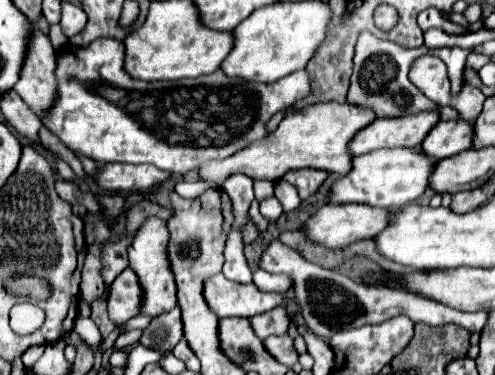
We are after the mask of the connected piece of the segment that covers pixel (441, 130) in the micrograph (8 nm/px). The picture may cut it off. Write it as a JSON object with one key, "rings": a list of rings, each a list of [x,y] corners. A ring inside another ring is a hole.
{"rings":[[[467,120],[437,122],[419,148],[423,154],[433,156],[437,160],[455,156],[471,148],[471,122]]]}

